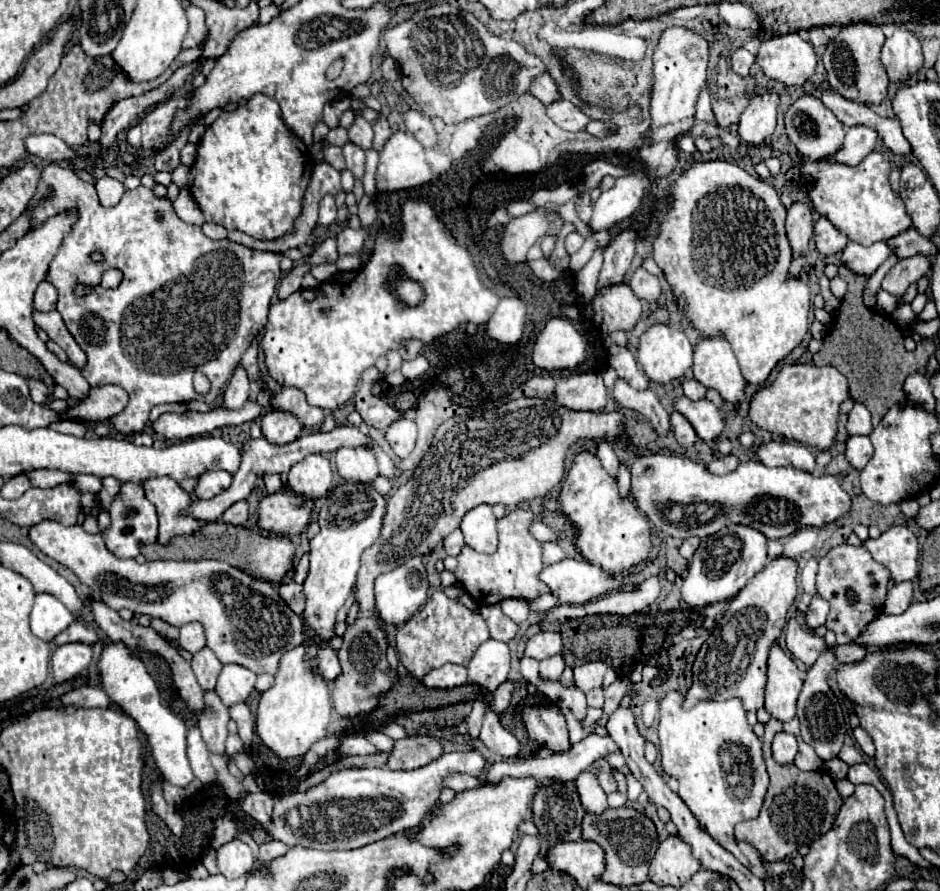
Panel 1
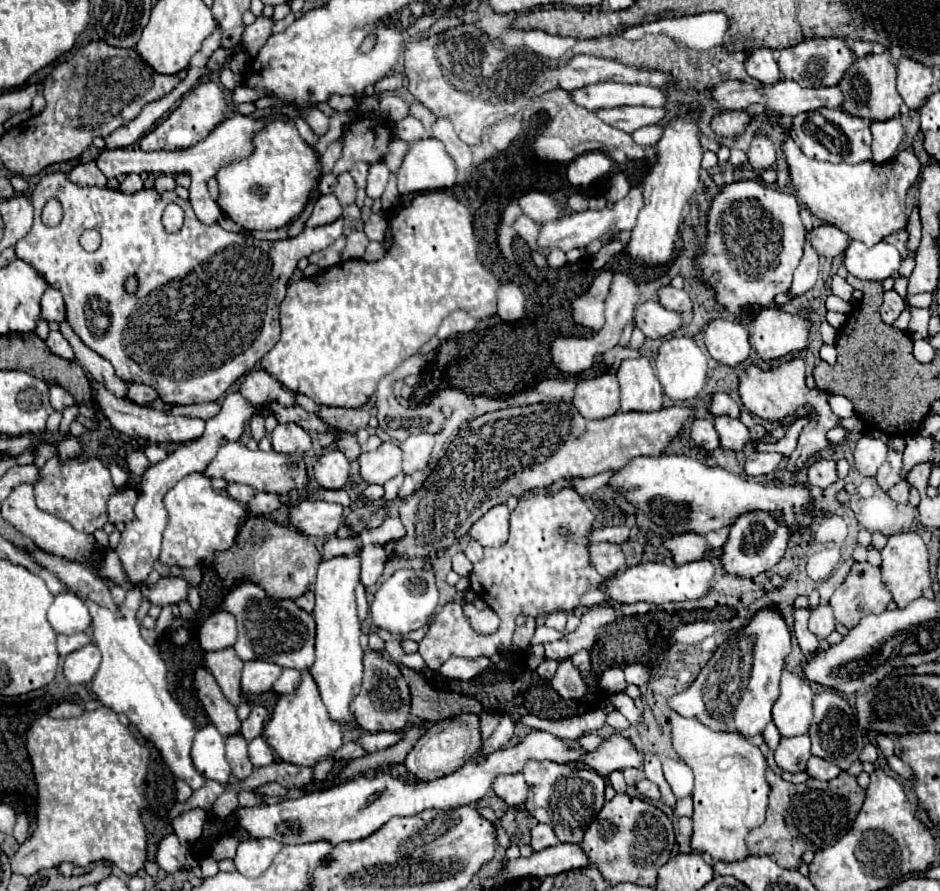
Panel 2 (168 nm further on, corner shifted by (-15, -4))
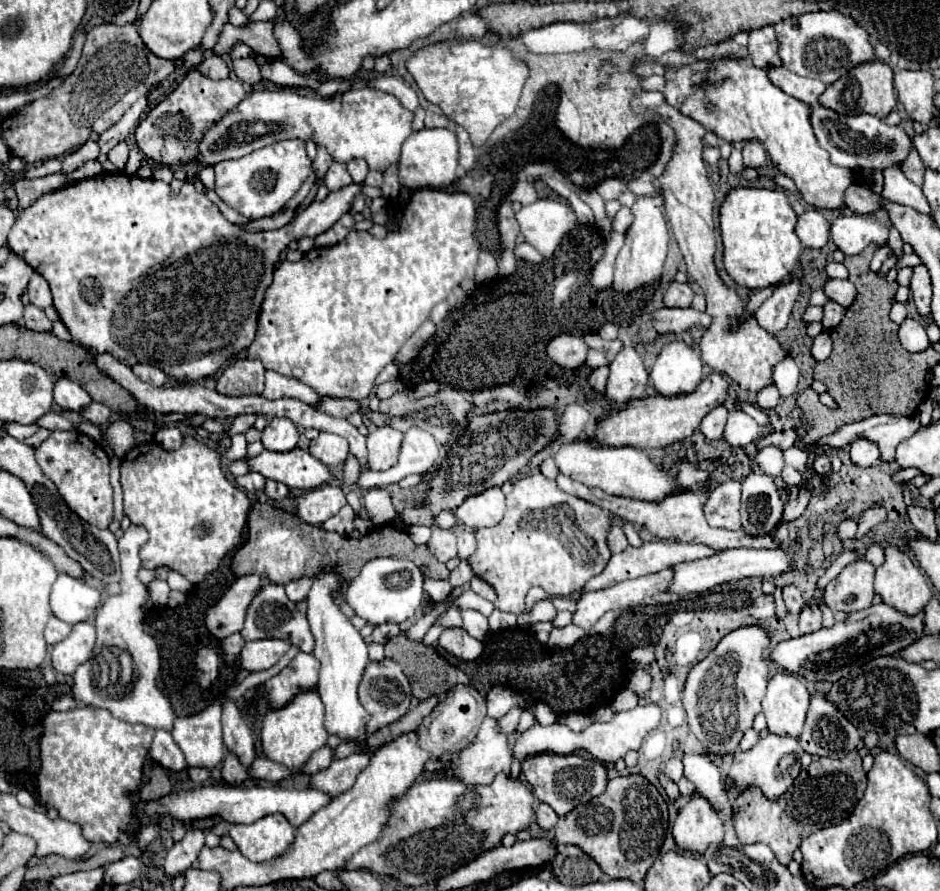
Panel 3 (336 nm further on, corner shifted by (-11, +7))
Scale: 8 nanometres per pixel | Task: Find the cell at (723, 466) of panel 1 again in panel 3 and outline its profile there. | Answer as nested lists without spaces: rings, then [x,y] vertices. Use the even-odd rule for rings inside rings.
[[[787,429],[787,431],[773,431],[761,439],[757,439],[757,451],[761,451],[763,447],[779,447],[779,449],[789,449],[793,447],[793,443],[797,441],[799,433],[795,429]]]

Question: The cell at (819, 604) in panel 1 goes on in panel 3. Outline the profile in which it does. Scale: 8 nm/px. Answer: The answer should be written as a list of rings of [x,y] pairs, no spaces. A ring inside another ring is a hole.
[[[813,601],[813,603],[805,605],[805,609],[799,615],[799,631],[801,631],[801,635],[807,635],[817,629],[821,629],[821,607],[819,607],[819,603]]]

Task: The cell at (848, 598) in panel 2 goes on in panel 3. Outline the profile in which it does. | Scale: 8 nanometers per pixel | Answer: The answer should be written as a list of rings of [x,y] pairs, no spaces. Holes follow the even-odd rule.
[[[859,559],[843,567],[843,571],[825,587],[823,601],[835,611],[861,611],[873,605],[875,589],[873,589],[875,567],[867,559]]]

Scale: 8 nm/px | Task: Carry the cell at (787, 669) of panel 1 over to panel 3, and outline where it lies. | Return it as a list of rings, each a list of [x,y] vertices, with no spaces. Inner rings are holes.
[[[777,671],[763,697],[763,713],[767,717],[769,733],[799,737],[807,709],[809,691],[803,681],[789,671]]]

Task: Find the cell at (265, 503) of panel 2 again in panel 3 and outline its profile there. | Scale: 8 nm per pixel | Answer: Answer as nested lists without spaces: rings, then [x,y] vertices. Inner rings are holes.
[[[267,481],[265,483],[265,495],[269,499],[283,499],[287,493],[289,493],[289,487],[279,483],[279,481]]]

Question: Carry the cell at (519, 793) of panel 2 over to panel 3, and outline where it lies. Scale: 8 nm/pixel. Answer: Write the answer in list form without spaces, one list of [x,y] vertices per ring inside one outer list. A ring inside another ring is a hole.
[[[485,717],[475,741],[459,751],[445,753],[441,759],[455,761],[455,777],[467,785],[489,785],[497,773],[511,773],[511,749],[507,737],[497,731],[497,721]]]

